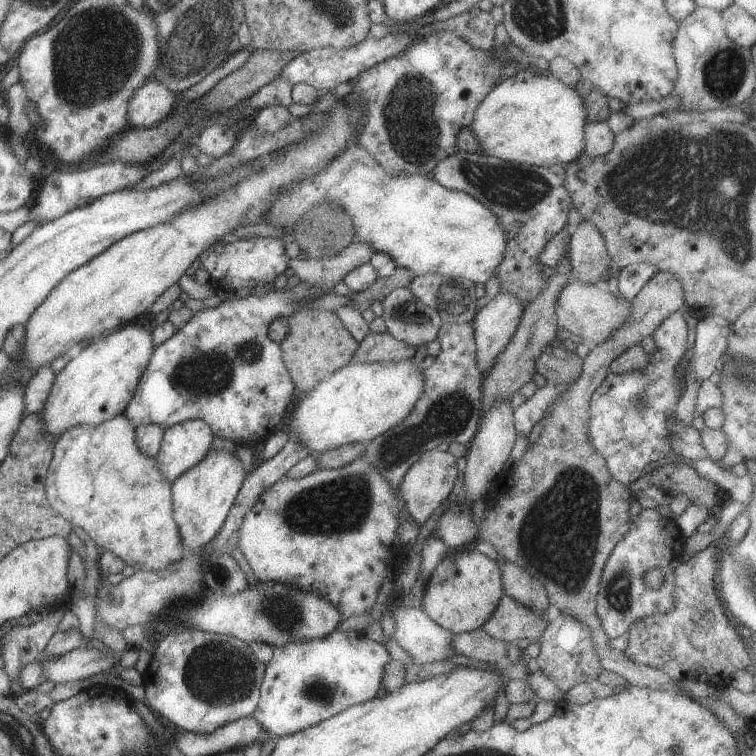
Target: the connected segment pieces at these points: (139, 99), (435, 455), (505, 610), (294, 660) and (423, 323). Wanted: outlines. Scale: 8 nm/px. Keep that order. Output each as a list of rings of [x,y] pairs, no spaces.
[[[159,79],[148,80],[129,100],[129,119],[134,127],[153,127],[166,120],[174,112],[180,100]]]
[[[432,449],[422,453],[405,474],[400,486],[400,495],[403,496],[407,511],[420,527],[444,502],[449,502],[450,493],[458,480],[458,474],[460,474],[456,467],[456,460],[457,458],[448,451]]]
[[[504,594],[482,628],[498,640],[516,642],[528,638],[533,642],[539,640],[547,624],[546,615],[536,614],[532,609]]]
[[[332,631],[330,636],[314,640],[296,641],[281,647],[274,647],[270,662],[265,665],[265,675],[261,684],[261,697],[254,718],[274,736],[290,736],[303,728],[308,728],[345,711],[349,706],[362,704],[376,698],[383,685],[385,666],[392,655],[384,643],[370,640],[364,634],[354,631]]]
[[[408,287],[395,288],[382,304],[387,332],[396,340],[419,348],[439,337],[444,323],[439,310],[418,300]]]

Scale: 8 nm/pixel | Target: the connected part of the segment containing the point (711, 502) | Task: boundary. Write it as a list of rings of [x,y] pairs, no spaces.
[[[684,462],[665,464],[652,475],[643,474],[640,480],[630,484],[638,492],[652,485],[672,496],[683,494],[692,504],[702,505],[714,511],[728,500],[716,483],[702,478],[693,466]]]

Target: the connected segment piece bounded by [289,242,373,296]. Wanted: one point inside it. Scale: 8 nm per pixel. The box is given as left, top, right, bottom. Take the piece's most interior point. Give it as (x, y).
(321, 275)

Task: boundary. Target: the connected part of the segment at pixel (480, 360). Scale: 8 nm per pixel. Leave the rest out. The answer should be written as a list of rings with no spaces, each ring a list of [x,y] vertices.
[[[498,293],[473,319],[477,367],[485,377],[512,340],[524,308],[510,293]]]

